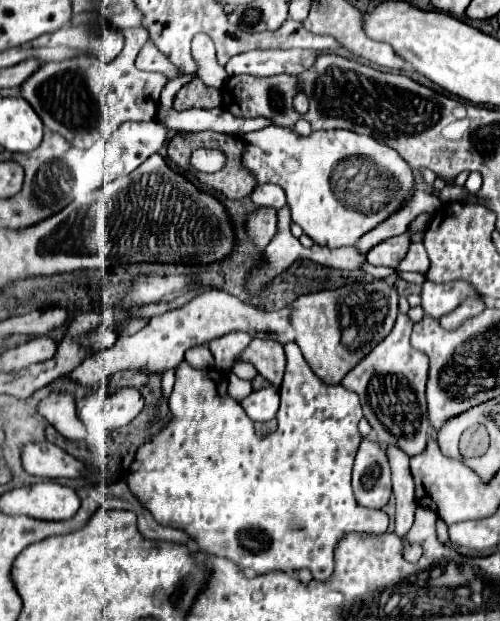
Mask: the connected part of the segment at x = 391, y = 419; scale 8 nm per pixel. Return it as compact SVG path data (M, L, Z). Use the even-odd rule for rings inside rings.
M398 314L394 330L368 356L364 356L340 382L344 388L348 388L360 396L364 418L370 422L372 430L376 432L378 442L398 446L408 456L414 456L414 454L420 454L422 450L426 450L426 442L430 440L428 408L426 408L426 396L424 396L426 378L428 378L428 358L426 358L426 354L422 354L410 346L412 326L414 324L406 314Z

